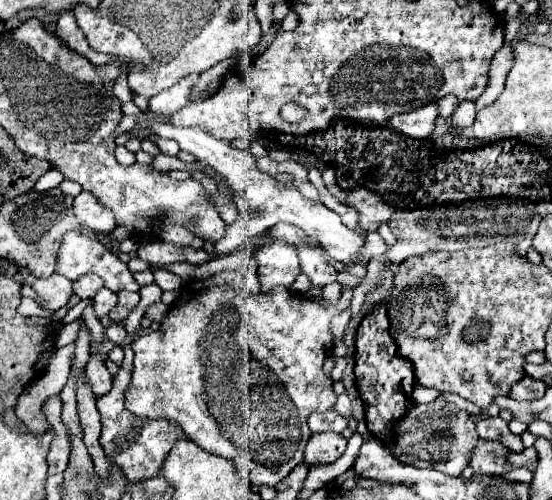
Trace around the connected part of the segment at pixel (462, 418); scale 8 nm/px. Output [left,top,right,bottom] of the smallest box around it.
[390,399,478,475]

